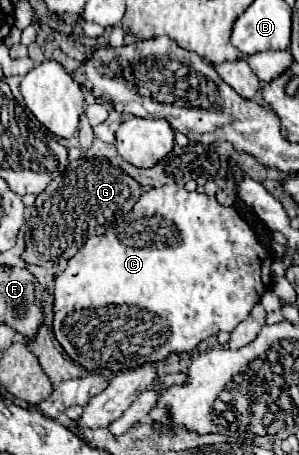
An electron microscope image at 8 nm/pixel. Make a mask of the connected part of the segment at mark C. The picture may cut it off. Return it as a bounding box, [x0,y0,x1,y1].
[54,184,272,372]

